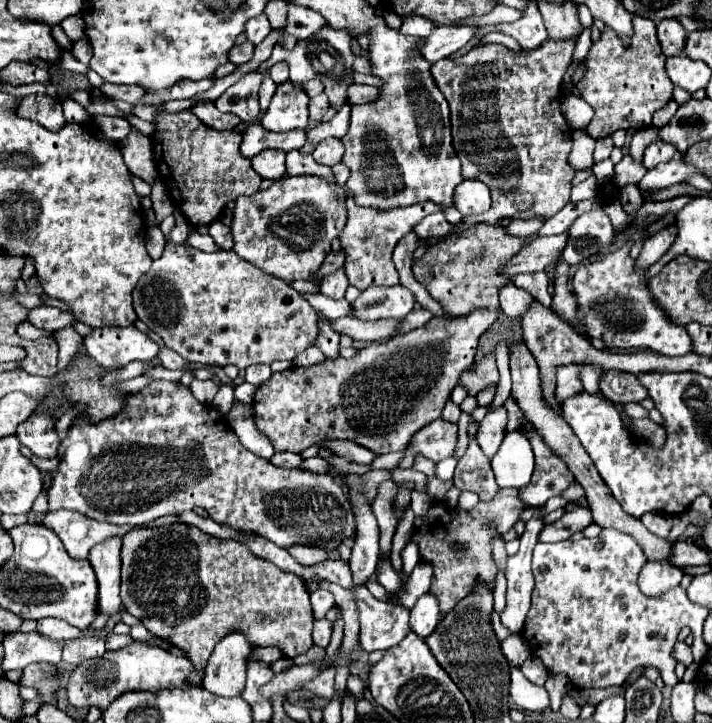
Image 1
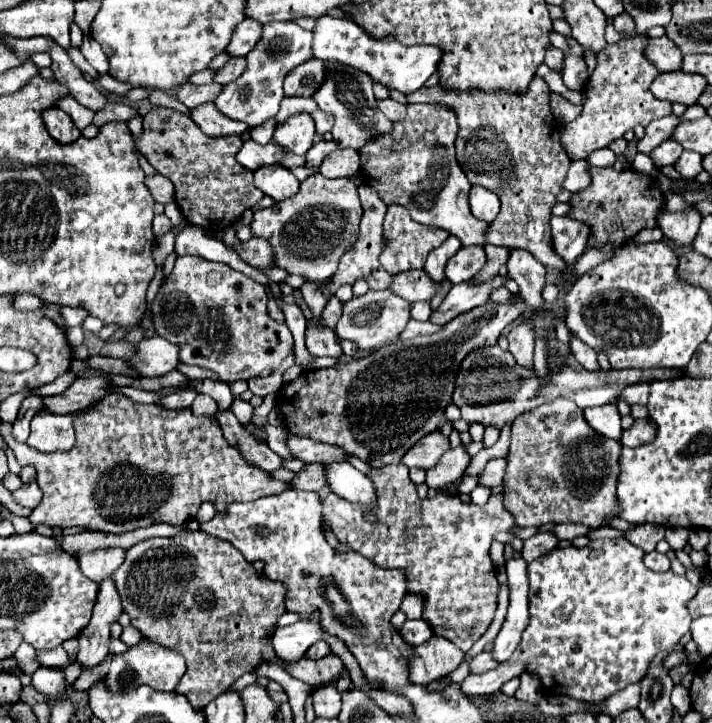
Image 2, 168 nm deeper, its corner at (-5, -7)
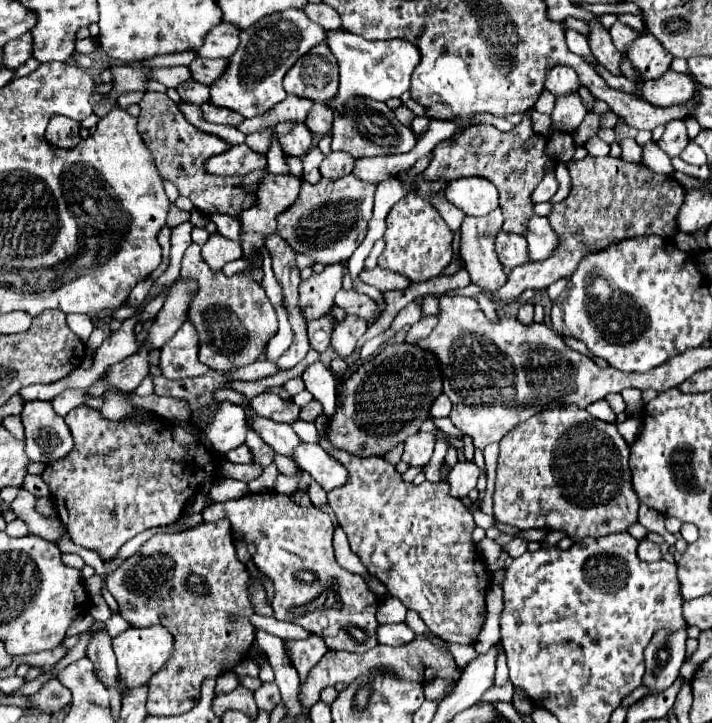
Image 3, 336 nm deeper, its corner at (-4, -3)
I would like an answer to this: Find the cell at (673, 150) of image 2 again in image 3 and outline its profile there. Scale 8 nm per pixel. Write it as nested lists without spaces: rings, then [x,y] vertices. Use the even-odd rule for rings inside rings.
[[[675,119],[675,121],[669,121],[665,125],[665,133],[663,137],[657,141],[659,147],[669,155],[669,157],[677,157],[685,145],[689,143],[689,137],[687,137],[687,129],[685,129],[685,123]]]

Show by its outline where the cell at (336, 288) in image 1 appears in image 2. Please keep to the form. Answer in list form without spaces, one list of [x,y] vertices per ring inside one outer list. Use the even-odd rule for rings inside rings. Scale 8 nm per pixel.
[[[332,297],[332,299],[328,301],[328,305],[324,307],[324,311],[322,311],[318,323],[320,323],[322,327],[334,329],[336,323],[338,323],[338,319],[340,319],[340,315],[342,315],[342,303],[340,303],[336,297]]]

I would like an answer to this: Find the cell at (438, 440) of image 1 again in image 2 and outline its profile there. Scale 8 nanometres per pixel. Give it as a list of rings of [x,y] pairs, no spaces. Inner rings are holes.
[[[432,431],[432,435],[426,435],[416,443],[406,455],[404,455],[404,465],[408,467],[420,467],[420,469],[430,469],[438,463],[438,459],[450,449],[448,437],[444,437],[440,431]]]

